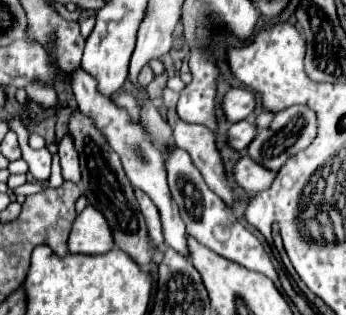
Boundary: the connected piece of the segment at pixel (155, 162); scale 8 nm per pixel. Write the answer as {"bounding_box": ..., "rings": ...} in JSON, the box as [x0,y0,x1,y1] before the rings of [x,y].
{"bounding_box":[71,66,191,258],"rings":[[[79,66],[71,72],[71,88],[73,88],[73,94],[77,98],[77,104],[79,108],[89,114],[95,122],[95,126],[99,130],[103,130],[103,134],[107,136],[111,148],[119,154],[121,162],[123,162],[123,168],[125,168],[125,174],[129,178],[129,182],[137,188],[141,188],[151,200],[153,204],[157,206],[159,210],[159,216],[161,216],[161,228],[163,228],[163,238],[165,238],[165,246],[177,250],[179,254],[183,254],[185,258],[191,258],[189,256],[189,246],[187,246],[187,230],[185,230],[185,224],[179,216],[179,210],[177,210],[177,204],[173,202],[173,196],[169,192],[169,186],[167,186],[167,176],[165,176],[165,168],[163,168],[163,154],[145,138],[143,130],[139,124],[131,122],[129,116],[125,114],[125,110],[117,108],[111,98],[101,98],[101,94],[97,94],[97,84],[93,82],[93,78]]]}

